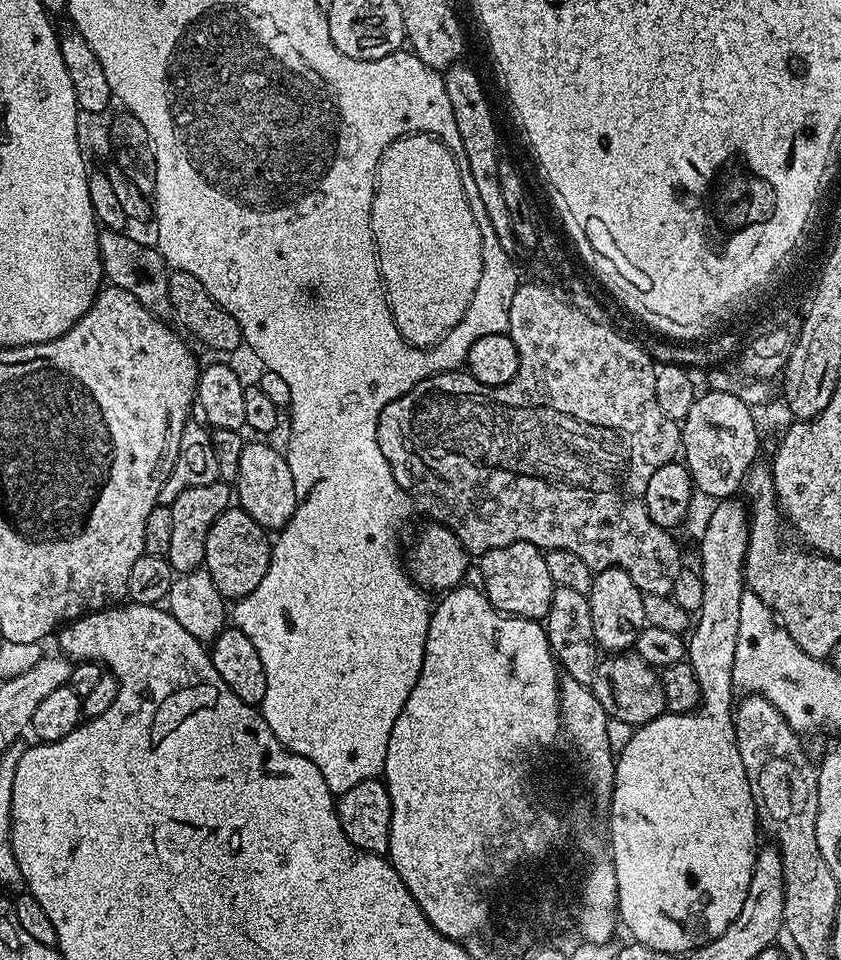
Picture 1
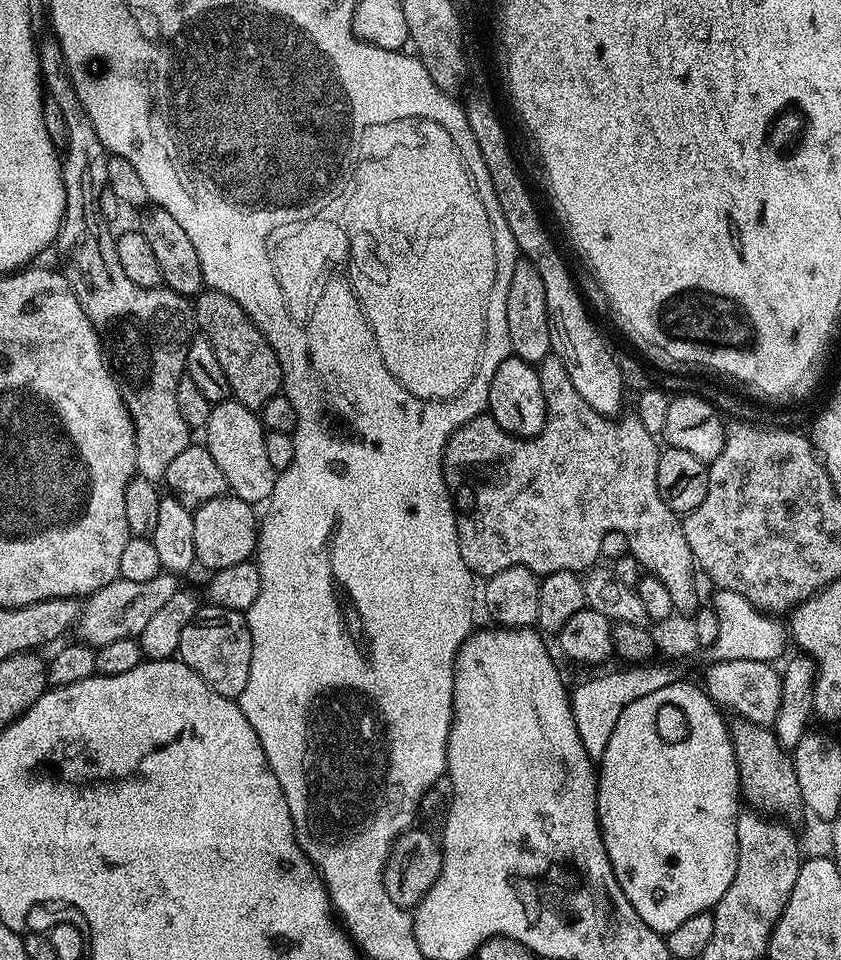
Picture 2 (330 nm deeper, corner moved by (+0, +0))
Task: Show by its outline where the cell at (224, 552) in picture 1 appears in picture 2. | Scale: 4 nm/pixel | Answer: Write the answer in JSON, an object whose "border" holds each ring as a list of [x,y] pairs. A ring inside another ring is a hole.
{"border":[[[225,494],[210,498],[201,508],[193,511],[194,550],[196,564],[207,570],[219,570],[226,566],[238,566],[238,562],[252,560],[258,535],[258,512],[242,498]]]}

